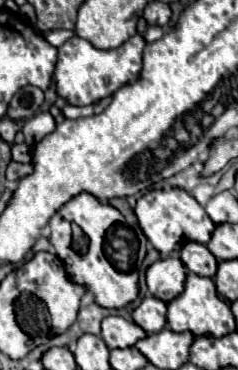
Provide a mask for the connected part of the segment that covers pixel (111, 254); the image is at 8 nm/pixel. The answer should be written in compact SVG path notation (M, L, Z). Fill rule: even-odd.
M79 193L79 197L67 201L67 205L51 217L49 225L51 243L67 275L75 283L91 289L101 307L121 309L135 301L139 293L139 265L147 245L147 237L139 225L129 225L113 205L91 197L91 193Z

